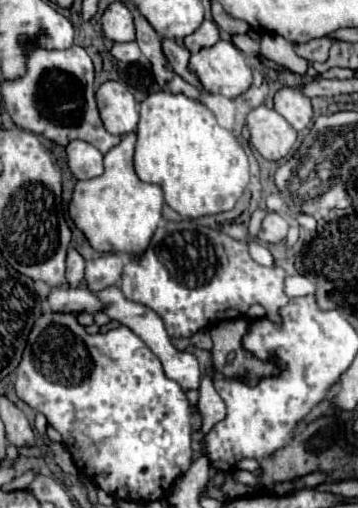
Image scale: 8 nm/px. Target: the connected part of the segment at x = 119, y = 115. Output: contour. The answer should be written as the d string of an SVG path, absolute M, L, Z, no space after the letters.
M105 81L97 89L97 107L103 125L113 135L127 135L139 123L139 109L133 93L123 81Z

